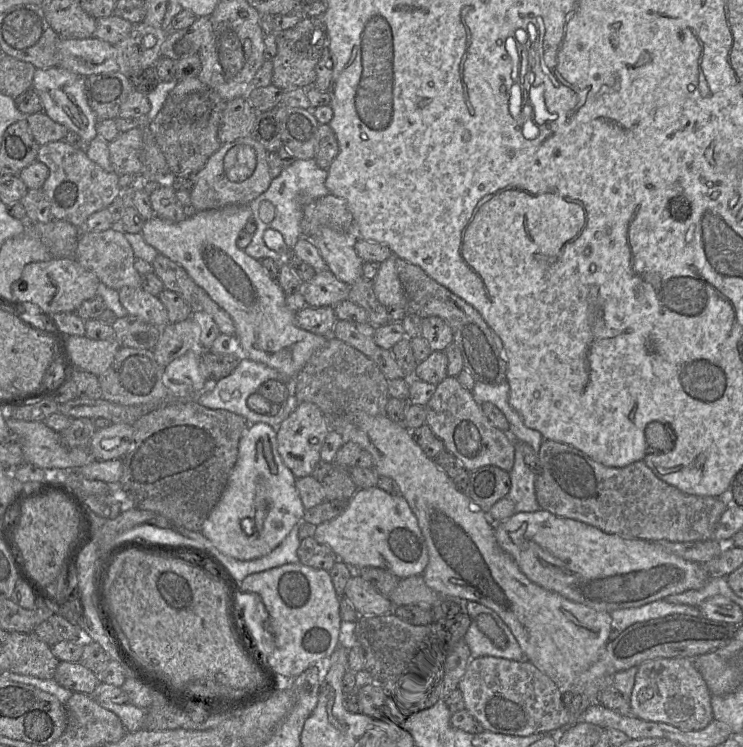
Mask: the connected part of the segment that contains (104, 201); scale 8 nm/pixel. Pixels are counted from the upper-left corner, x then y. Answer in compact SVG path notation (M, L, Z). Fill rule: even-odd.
M63 140L50 142L39 147L37 160L49 169L42 190L50 203L53 219L68 221L83 230L91 214L106 209L121 196L119 176L113 171L105 171L90 160L86 149L74 147Z

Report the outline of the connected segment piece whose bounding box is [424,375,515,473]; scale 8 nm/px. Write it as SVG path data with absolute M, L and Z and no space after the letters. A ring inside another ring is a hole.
M448 375L439 383L424 409L426 424L433 434L442 440L445 450L453 454L468 471L483 466L497 466L509 473L513 468L514 439L489 421L471 391L465 389L456 377Z

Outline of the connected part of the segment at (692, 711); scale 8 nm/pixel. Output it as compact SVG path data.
M658 658L638 666L630 697L631 713L647 722L665 723L682 731L698 731L714 720L711 696L692 659Z

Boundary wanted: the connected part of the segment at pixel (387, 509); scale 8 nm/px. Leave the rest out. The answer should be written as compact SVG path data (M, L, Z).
M379 487L358 489L348 502L346 510L334 519L315 527L314 539L332 549L337 558L352 569L376 567L391 572L399 579L422 575L428 563L428 547L418 521L406 499L392 495Z

